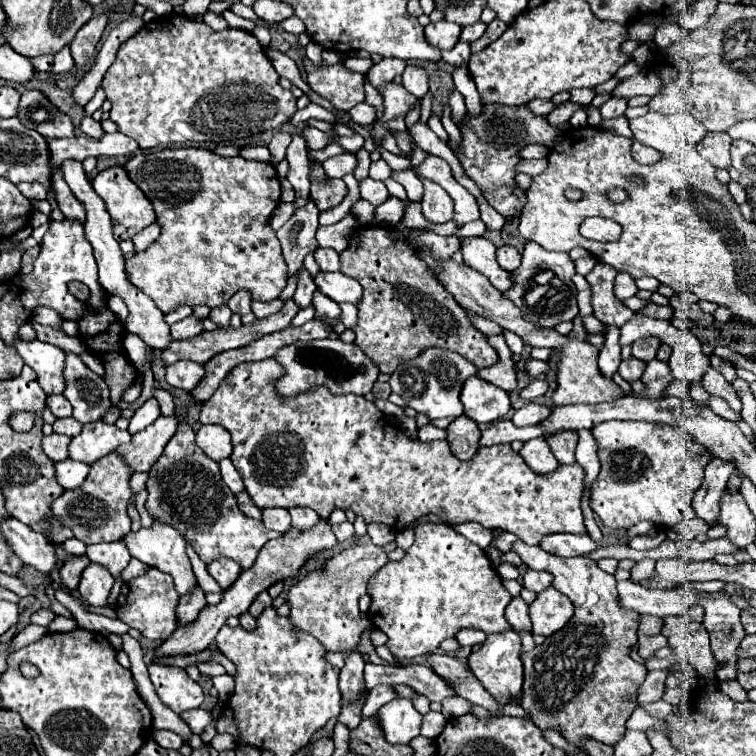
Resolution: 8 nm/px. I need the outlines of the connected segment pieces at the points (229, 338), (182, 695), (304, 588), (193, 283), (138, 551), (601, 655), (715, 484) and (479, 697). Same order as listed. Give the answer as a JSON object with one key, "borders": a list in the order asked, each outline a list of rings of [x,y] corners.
{"borders":[[[[289,299],[287,301],[287,307],[283,307],[279,313],[271,315],[271,317],[265,317],[265,319],[255,319],[251,325],[241,325],[239,329],[233,329],[233,327],[227,327],[223,331],[215,329],[215,331],[203,331],[201,335],[197,335],[195,339],[189,339],[189,341],[171,341],[163,351],[161,351],[161,361],[163,365],[171,365],[175,361],[181,361],[181,359],[191,359],[191,361],[197,361],[197,363],[207,363],[211,357],[219,355],[221,351],[229,351],[229,349],[235,349],[235,347],[245,347],[265,335],[271,335],[275,331],[281,331],[285,329],[291,319],[295,317],[295,313],[299,311],[299,307],[295,307],[295,303]]],[[[151,663],[149,677],[163,705],[175,713],[195,709],[203,703],[203,691],[199,683],[195,683],[181,667]]],[[[373,543],[369,545],[353,545],[333,559],[329,559],[323,567],[315,569],[301,581],[297,581],[287,591],[287,603],[291,607],[289,619],[295,631],[313,635],[327,651],[347,653],[345,667],[339,673],[339,691],[345,703],[353,703],[363,699],[367,687],[363,683],[363,667],[365,661],[355,647],[361,641],[361,635],[371,627],[371,619],[359,611],[359,599],[367,593],[367,583],[371,575],[375,575],[387,563],[387,553],[383,547]]],[[[177,147],[177,149],[159,149],[159,151],[151,151],[151,153],[137,153],[127,161],[125,169],[129,171],[131,181],[135,181],[139,185],[139,189],[145,191],[145,195],[151,199],[151,203],[159,205],[159,219],[157,219],[157,223],[161,227],[159,239],[149,249],[127,259],[127,273],[129,273],[131,283],[135,283],[143,293],[147,293],[155,301],[159,311],[171,313],[181,305],[189,305],[191,309],[195,309],[197,305],[207,305],[207,307],[215,309],[215,307],[225,305],[231,299],[231,295],[235,295],[237,291],[249,291],[251,299],[255,299],[255,301],[273,301],[281,295],[281,291],[287,285],[287,263],[281,255],[281,243],[279,243],[275,231],[269,227],[271,213],[281,199],[281,183],[279,183],[275,167],[271,163],[247,161],[243,157],[221,157],[203,147]]],[[[153,521],[151,529],[141,527],[137,533],[127,533],[123,537],[123,541],[125,541],[125,545],[127,545],[127,549],[131,551],[133,557],[137,557],[139,561],[143,561],[143,563],[147,563],[151,567],[157,567],[163,573],[169,573],[173,577],[173,581],[175,581],[175,589],[177,589],[179,595],[191,595],[191,591],[195,591],[199,587],[197,577],[195,577],[195,573],[191,569],[189,557],[185,553],[187,541],[173,527],[167,527],[167,525],[161,525],[161,523]]],[[[523,541],[513,543],[513,551],[523,559],[529,569],[549,571],[553,579],[553,587],[565,593],[575,605],[575,615],[571,617],[563,629],[545,639],[543,645],[537,645],[531,653],[523,655],[525,665],[525,683],[523,683],[523,709],[531,715],[531,721],[539,729],[557,729],[561,735],[575,745],[575,739],[593,737],[601,743],[615,745],[625,735],[625,721],[637,707],[637,689],[647,677],[647,669],[643,663],[631,659],[629,651],[637,643],[637,621],[639,613],[627,611],[619,607],[615,577],[597,567],[593,559],[581,557],[559,557],[551,555],[539,545],[525,545]]],[[[709,459],[705,467],[705,479],[695,493],[693,505],[695,513],[710,525],[714,525],[719,517],[719,503],[725,493],[725,485],[729,475],[735,471],[731,463],[723,463],[721,459]]],[[[431,653],[431,655],[427,655],[427,661],[429,661],[429,665],[431,665],[431,669],[435,673],[439,673],[449,683],[453,683],[459,697],[465,697],[471,703],[481,705],[481,707],[485,707],[489,711],[503,709],[503,705],[497,703],[495,697],[489,691],[485,691],[485,687],[475,679],[473,671],[469,671],[469,667],[465,667],[463,663],[459,663],[451,655]]]]}

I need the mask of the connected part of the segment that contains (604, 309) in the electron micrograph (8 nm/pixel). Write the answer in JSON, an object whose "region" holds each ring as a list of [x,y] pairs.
{"region":[[[597,263],[595,269],[585,277],[591,285],[593,291],[593,315],[603,323],[603,325],[613,325],[613,327],[623,327],[635,313],[627,309],[613,293],[613,281],[615,281],[617,271],[605,263]]]}

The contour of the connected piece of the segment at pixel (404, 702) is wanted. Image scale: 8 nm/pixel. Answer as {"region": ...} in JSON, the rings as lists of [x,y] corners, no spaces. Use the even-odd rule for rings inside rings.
{"region":[[[393,699],[389,703],[385,703],[377,715],[375,721],[379,725],[379,729],[383,731],[383,737],[389,743],[409,743],[411,739],[415,739],[419,735],[419,727],[421,727],[421,713],[413,707],[411,699]]]}

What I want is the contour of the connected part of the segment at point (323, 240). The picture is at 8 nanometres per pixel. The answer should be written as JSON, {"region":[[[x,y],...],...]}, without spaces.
{"region":[[[347,215],[345,219],[341,219],[339,223],[335,225],[329,225],[329,227],[319,227],[317,229],[317,241],[321,247],[333,247],[337,253],[341,253],[347,243],[349,243],[349,237],[353,235],[353,231],[357,229],[357,221]]]}

